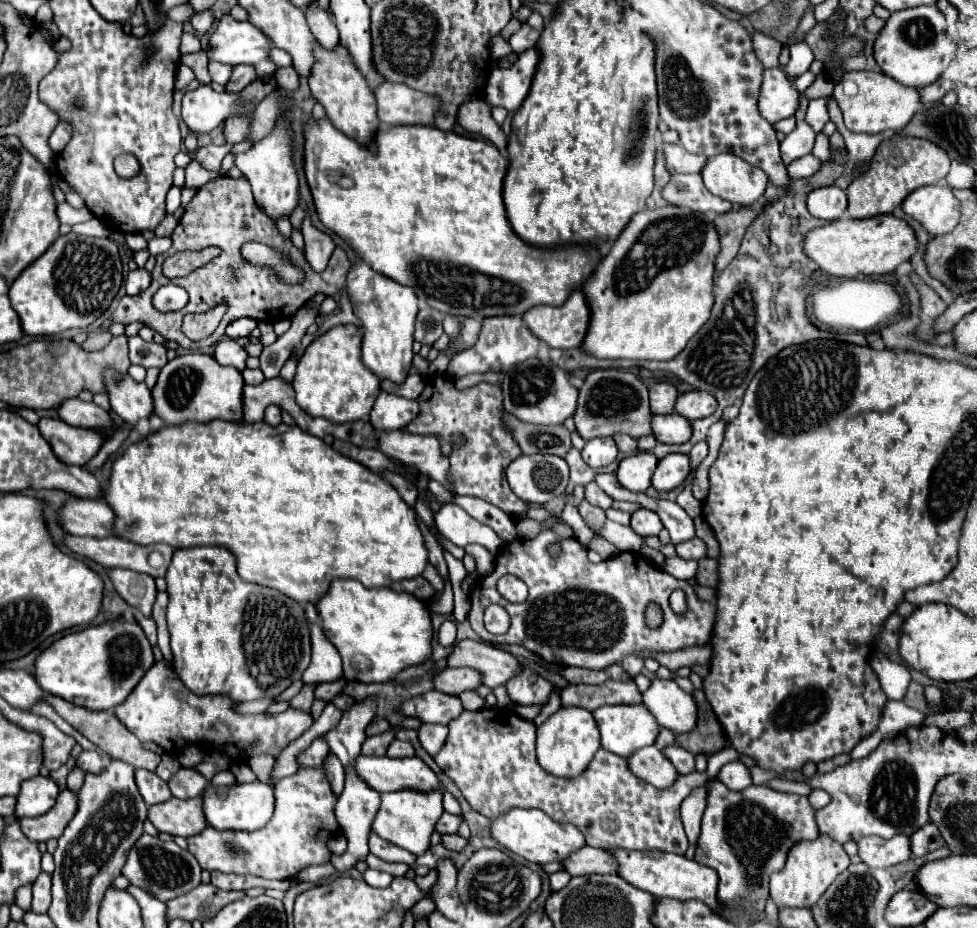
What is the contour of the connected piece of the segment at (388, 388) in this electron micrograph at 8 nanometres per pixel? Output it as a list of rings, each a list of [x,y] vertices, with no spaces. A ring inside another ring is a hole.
[[[409,374],[405,382],[401,385],[396,385],[389,380],[383,380],[380,384],[381,389],[388,393],[396,394],[408,399],[416,399],[423,391],[426,384],[424,378],[419,374]]]

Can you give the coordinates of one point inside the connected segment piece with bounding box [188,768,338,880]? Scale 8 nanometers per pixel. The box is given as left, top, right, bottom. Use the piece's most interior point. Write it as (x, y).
(296, 837)

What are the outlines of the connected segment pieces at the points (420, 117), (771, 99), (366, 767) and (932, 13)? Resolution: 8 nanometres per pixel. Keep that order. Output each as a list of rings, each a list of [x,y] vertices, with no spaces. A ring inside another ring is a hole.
[[[384,82],[374,88],[378,102],[378,120],[382,126],[390,124],[434,124],[432,112],[436,100],[416,92],[404,84]]]
[[[768,68],[764,72],[760,88],[760,114],[770,122],[790,118],[800,106],[800,92],[784,76],[780,68]]]
[[[359,755],[354,764],[356,774],[372,790],[396,792],[400,788],[412,790],[436,790],[442,788],[436,774],[416,756],[392,760],[388,756]]]
[[[916,6],[894,12],[874,44],[874,58],[882,72],[912,88],[924,88],[940,78],[956,52],[958,44],[948,36],[944,14],[936,6]]]

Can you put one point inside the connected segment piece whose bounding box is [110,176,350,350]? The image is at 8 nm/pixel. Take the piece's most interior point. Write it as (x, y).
(223, 214)

